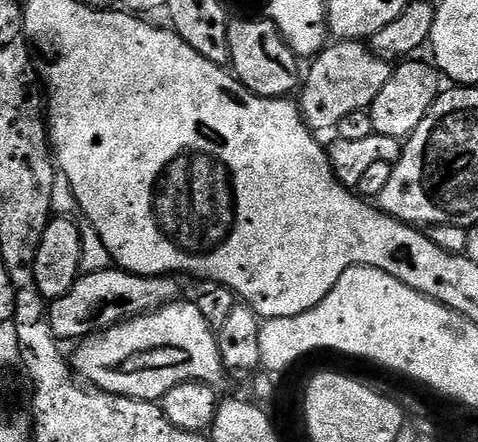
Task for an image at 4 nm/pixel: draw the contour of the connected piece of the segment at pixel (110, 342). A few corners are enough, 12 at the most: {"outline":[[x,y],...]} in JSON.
{"outline":[[195,302],[168,303],[81,342],[74,371],[159,401],[226,378]]}

